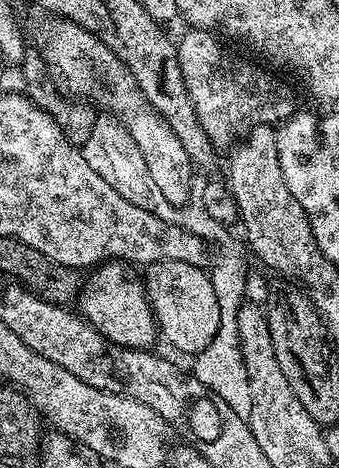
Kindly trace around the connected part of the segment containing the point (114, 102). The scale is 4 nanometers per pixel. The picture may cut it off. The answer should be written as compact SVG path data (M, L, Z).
M52 16L47 20L49 22L40 26L35 46L47 77L77 90L80 93L77 95L83 96L89 103L97 107L105 106L116 117L113 119L118 120L119 125L132 137L134 144L138 144L138 152L142 152L148 169L147 181L152 181L156 186L165 186L170 201L187 203L194 164L186 156L182 140L178 140L168 121L148 103L127 64L101 38L70 19Z

